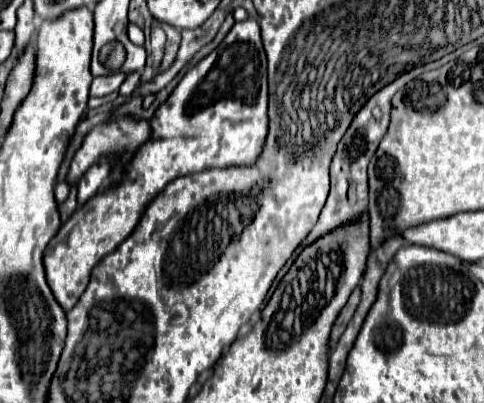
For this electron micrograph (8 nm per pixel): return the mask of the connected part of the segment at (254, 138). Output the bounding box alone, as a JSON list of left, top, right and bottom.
[43,19,269,311]

